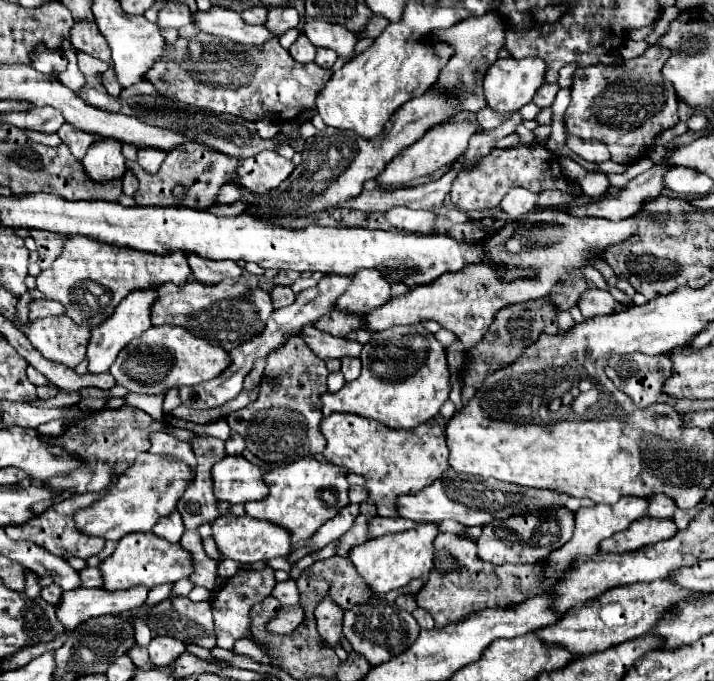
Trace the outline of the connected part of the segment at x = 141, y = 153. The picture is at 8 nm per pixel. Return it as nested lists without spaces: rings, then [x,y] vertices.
[[[140,147],[140,149],[138,149],[138,163],[140,163],[148,173],[154,173],[154,171],[158,171],[158,167],[164,163],[166,155],[168,155],[166,151],[156,149],[156,147]]]

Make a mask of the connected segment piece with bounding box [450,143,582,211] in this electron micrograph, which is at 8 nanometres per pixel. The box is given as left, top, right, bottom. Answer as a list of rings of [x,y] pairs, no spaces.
[[[534,143],[534,145],[516,145],[510,149],[492,149],[492,153],[482,157],[474,167],[462,169],[458,173],[450,189],[450,199],[462,211],[488,209],[488,207],[496,207],[510,187],[524,187],[532,193],[540,193],[546,189],[558,189],[558,191],[572,193],[574,197],[582,195],[580,185],[564,177],[558,155],[550,151],[548,147]]]

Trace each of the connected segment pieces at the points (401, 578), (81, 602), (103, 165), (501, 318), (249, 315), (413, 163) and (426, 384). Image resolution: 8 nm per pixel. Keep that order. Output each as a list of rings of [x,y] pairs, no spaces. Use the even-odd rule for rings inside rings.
[[[422,523],[416,529],[382,535],[378,539],[370,539],[362,545],[356,545],[350,553],[350,559],[374,593],[390,593],[390,591],[402,589],[412,579],[418,579],[418,577],[428,579],[428,575],[434,567],[436,535],[438,535],[436,523]]]
[[[78,587],[74,591],[64,591],[62,603],[58,605],[58,619],[66,631],[72,631],[78,627],[78,623],[84,623],[92,617],[124,613],[128,609],[140,607],[146,601],[148,591],[148,587],[130,587],[122,591]]]
[[[100,139],[90,145],[84,159],[84,169],[94,181],[112,181],[124,175],[126,159],[122,155],[122,141],[118,139]]]
[[[550,299],[524,301],[524,303],[516,303],[516,305],[510,305],[510,307],[504,307],[502,311],[498,311],[498,315],[494,317],[494,323],[490,325],[482,343],[478,347],[474,347],[474,351],[470,351],[466,357],[468,371],[464,375],[464,385],[462,385],[464,405],[474,397],[474,393],[482,387],[482,383],[488,375],[496,373],[502,367],[512,365],[528,345],[538,341],[538,337],[542,333],[556,335],[558,331],[560,331],[558,329],[558,309]]]
[[[228,277],[216,285],[204,285],[198,281],[188,281],[184,285],[164,283],[158,287],[160,297],[154,303],[152,325],[182,325],[194,335],[204,337],[206,341],[232,351],[244,341],[250,341],[254,335],[266,327],[266,321],[272,313],[270,291],[258,285],[258,279],[252,277]]]
[[[446,121],[440,123],[436,127],[432,127],[420,141],[416,141],[412,147],[406,147],[404,151],[400,151],[398,157],[394,157],[388,165],[386,171],[378,177],[380,183],[390,185],[390,183],[408,183],[412,179],[418,179],[422,175],[430,175],[434,171],[438,171],[440,167],[444,167],[446,163],[450,163],[452,159],[460,157],[466,147],[468,147],[468,139],[478,131],[476,123],[470,121]]]
[[[422,323],[396,325],[372,333],[368,351],[362,351],[362,375],[346,383],[338,393],[322,395],[322,413],[354,413],[376,419],[386,427],[410,429],[438,415],[450,395],[450,371],[446,349]]]

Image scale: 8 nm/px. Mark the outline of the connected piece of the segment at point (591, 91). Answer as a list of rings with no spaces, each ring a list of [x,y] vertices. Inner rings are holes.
[[[650,45],[644,55],[622,65],[594,65],[578,69],[572,83],[572,103],[566,109],[564,125],[584,139],[604,139],[614,163],[632,165],[644,157],[658,133],[678,123],[678,97],[670,81],[662,77],[662,67],[670,49]]]

